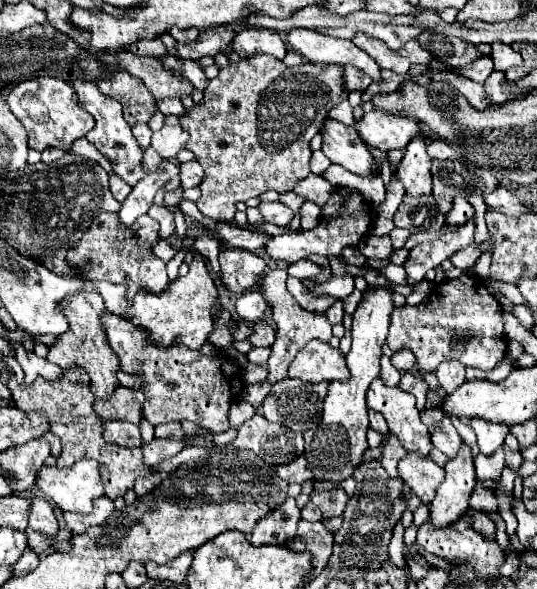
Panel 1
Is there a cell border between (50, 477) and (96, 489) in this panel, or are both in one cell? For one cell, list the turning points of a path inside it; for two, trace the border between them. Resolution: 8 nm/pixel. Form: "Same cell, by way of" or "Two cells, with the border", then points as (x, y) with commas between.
Same cell, by way of (73, 481)

